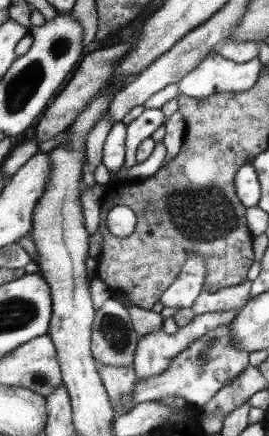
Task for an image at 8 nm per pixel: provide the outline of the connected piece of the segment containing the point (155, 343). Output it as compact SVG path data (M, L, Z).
M229 309L229 311L215 311L214 313L202 313L202 315L195 315L192 320L178 328L176 333L168 335L161 329L153 331L144 337L137 338L137 348L133 357L133 370L138 379L146 379L147 377L154 377L166 371L170 360L174 359L179 353L182 353L191 344L192 341L202 337L207 331L212 331L221 325L230 323L237 314L238 309Z

